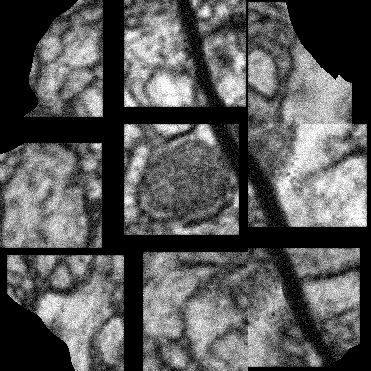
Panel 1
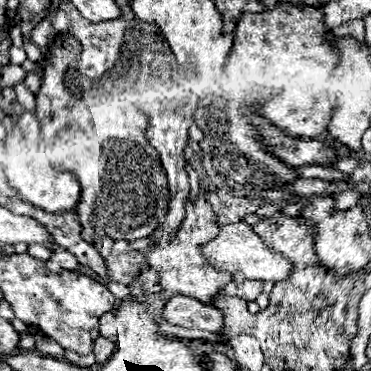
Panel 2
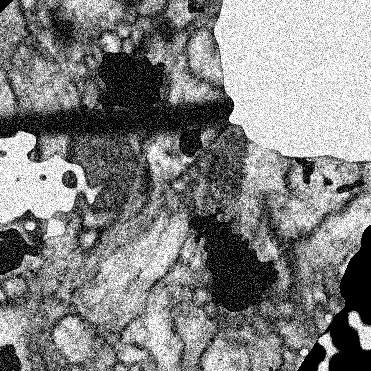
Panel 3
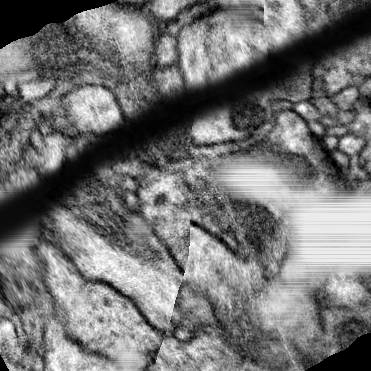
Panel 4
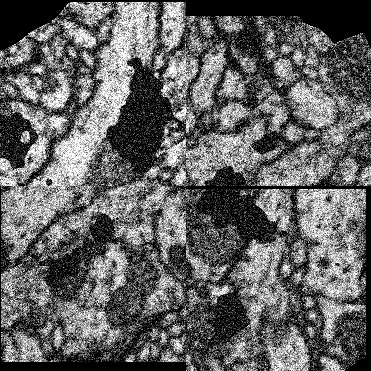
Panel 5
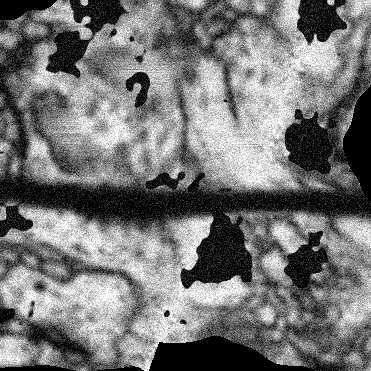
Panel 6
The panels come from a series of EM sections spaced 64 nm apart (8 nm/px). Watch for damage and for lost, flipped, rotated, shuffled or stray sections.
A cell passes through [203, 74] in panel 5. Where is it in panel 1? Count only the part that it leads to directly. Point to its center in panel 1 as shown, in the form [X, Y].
[212, 314]

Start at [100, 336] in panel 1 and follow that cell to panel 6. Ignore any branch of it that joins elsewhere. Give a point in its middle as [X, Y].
[222, 290]

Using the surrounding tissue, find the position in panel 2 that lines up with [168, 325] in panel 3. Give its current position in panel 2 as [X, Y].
[261, 246]

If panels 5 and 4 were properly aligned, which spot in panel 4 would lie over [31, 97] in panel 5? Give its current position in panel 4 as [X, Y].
[49, 305]

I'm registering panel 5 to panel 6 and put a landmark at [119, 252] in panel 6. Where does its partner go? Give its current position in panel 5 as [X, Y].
[275, 197]

